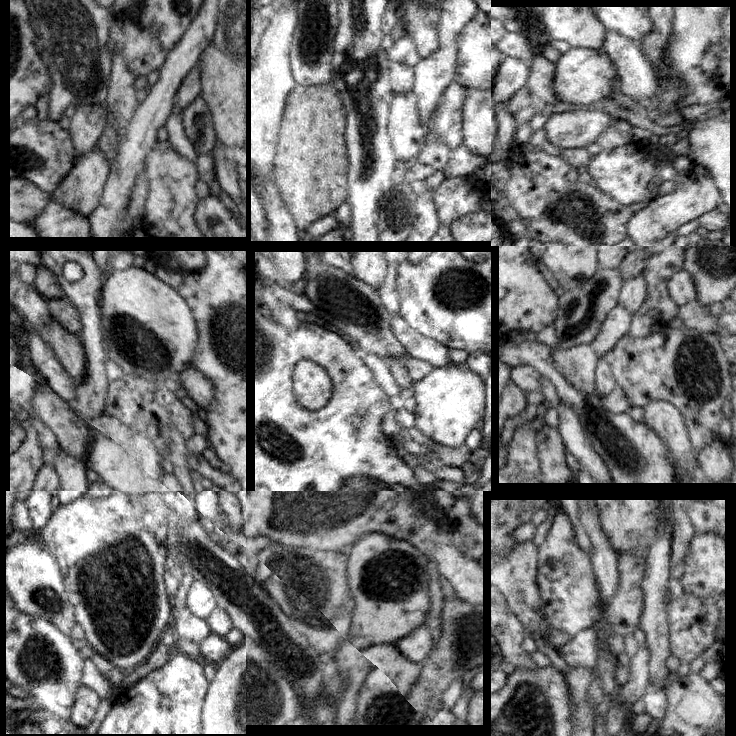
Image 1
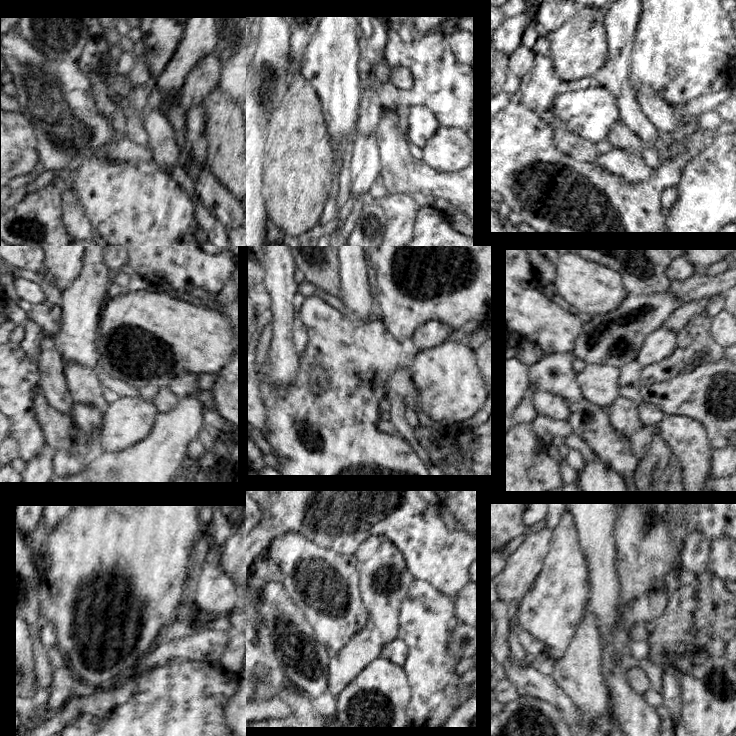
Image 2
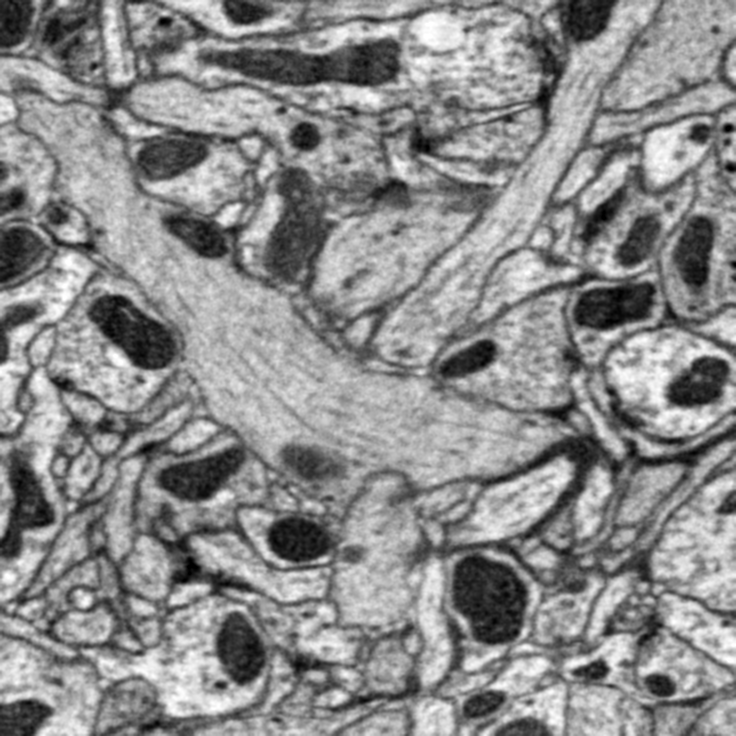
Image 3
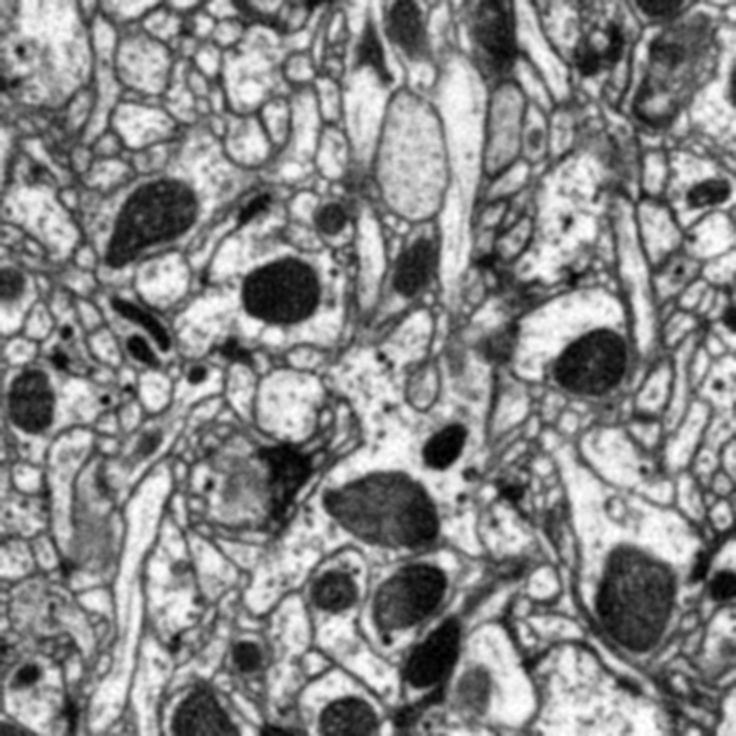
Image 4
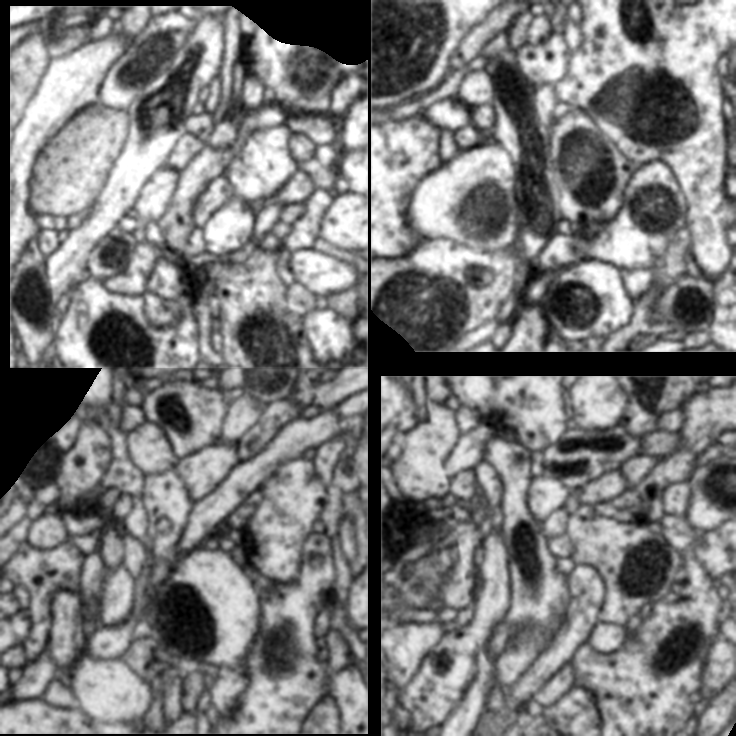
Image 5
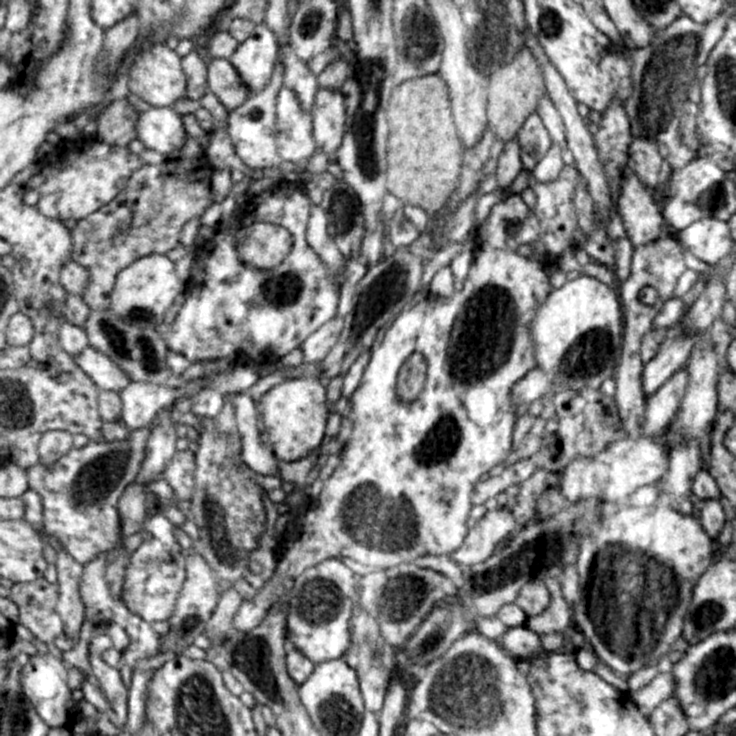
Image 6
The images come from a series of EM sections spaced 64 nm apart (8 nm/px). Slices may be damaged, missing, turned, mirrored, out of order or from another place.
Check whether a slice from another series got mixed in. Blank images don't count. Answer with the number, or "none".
3

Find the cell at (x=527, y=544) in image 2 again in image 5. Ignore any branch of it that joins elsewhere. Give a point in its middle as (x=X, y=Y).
(x=406, y=646)

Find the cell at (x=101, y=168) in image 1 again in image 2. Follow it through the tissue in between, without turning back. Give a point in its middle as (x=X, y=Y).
(x=64, y=249)

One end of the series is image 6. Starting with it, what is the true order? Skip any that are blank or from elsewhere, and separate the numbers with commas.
6, 1, 5, 4, 2

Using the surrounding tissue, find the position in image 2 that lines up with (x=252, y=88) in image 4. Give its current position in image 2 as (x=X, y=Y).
(x=442, y=98)

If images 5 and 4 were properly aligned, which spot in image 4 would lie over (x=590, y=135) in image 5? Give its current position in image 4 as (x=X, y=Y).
(x=423, y=566)

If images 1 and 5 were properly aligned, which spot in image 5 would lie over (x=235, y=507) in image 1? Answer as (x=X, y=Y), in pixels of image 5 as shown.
(x=564, y=55)

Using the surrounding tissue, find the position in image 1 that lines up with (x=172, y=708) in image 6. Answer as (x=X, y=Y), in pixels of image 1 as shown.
(x=560, y=721)

